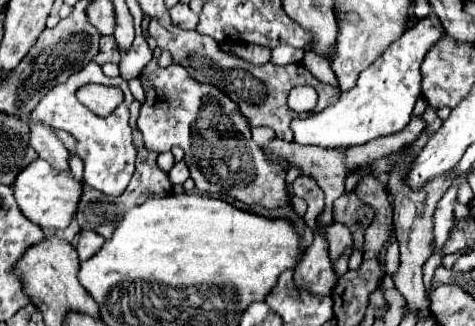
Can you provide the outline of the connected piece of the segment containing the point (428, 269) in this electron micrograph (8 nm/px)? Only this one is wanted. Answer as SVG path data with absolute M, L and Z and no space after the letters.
M436 251L423 266L423 282L425 284L426 292L429 297L432 290L431 280L434 272L438 266L441 265L442 258L445 255L441 251Z

